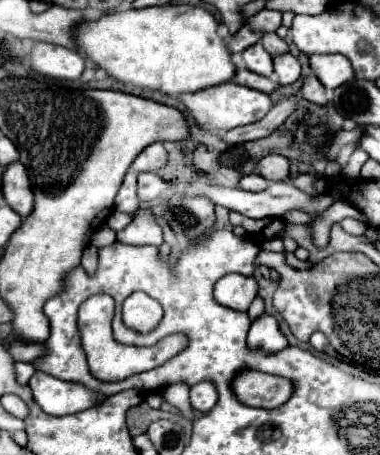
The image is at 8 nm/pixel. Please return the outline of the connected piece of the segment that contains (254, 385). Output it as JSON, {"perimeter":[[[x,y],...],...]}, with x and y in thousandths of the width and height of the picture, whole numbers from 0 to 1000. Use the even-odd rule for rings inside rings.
{"perimeter":[[[679,815],[679,833],[616,833],[616,859],[642,890],[726,899],[768,868],[768,842]]]}

